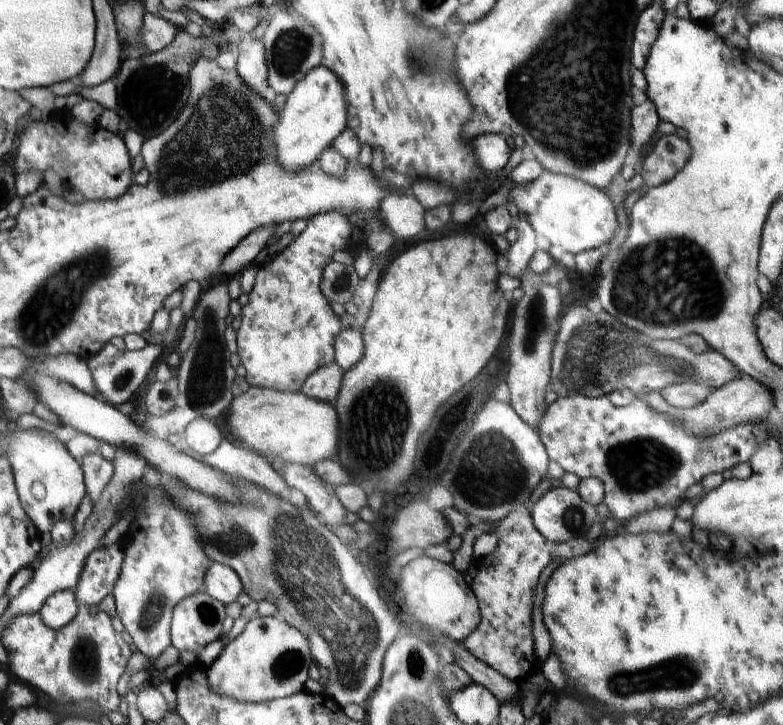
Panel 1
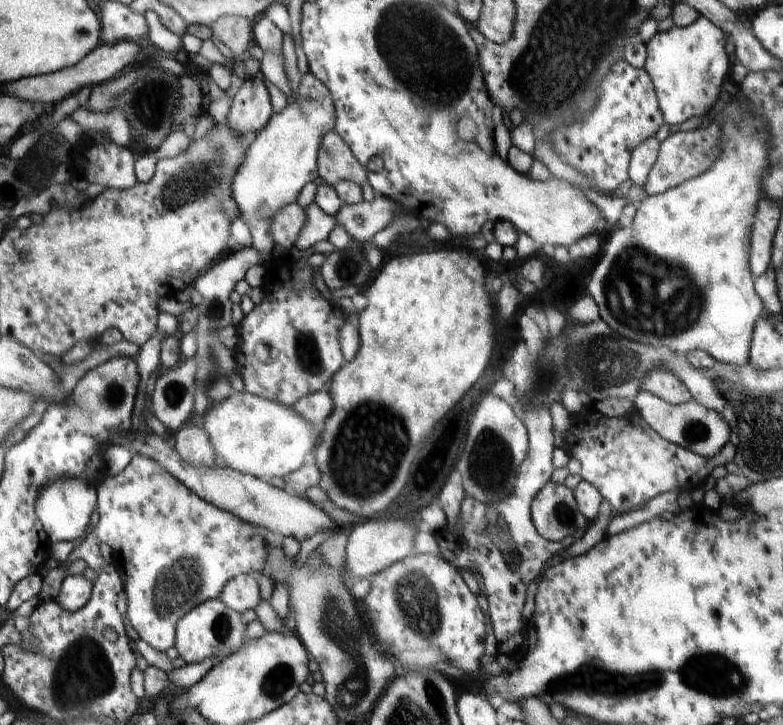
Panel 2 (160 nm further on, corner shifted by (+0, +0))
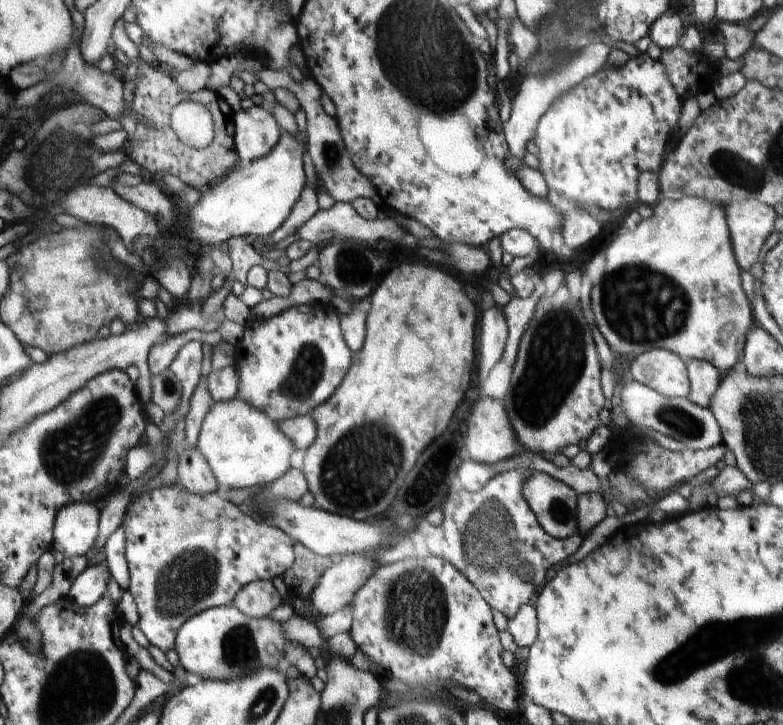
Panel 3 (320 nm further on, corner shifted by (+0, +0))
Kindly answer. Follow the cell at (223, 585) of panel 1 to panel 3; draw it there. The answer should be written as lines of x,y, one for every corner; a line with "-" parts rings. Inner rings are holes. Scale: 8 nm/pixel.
254,581
238,592
233,605
250,618
268,617
280,606
279,590
272,581

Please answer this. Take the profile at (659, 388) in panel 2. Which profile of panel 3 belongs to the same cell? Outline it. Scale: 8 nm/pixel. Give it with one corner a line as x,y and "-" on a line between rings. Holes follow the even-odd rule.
668,349
640,353
630,364
632,378
668,398
687,397
690,381
687,363

